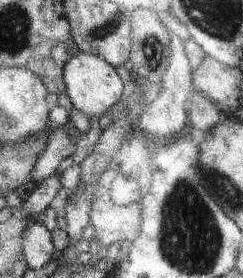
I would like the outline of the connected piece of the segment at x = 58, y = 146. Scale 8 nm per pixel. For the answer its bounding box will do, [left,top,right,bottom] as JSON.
[31,125,75,184]

